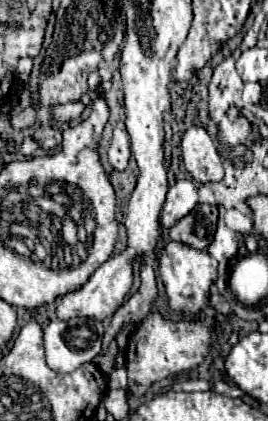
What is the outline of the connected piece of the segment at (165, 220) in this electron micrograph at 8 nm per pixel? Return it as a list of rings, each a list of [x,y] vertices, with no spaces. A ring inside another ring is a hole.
[[[178,180],[166,196],[166,202],[162,206],[160,224],[164,228],[170,228],[180,218],[184,218],[194,206],[198,204],[198,190],[190,180]]]

